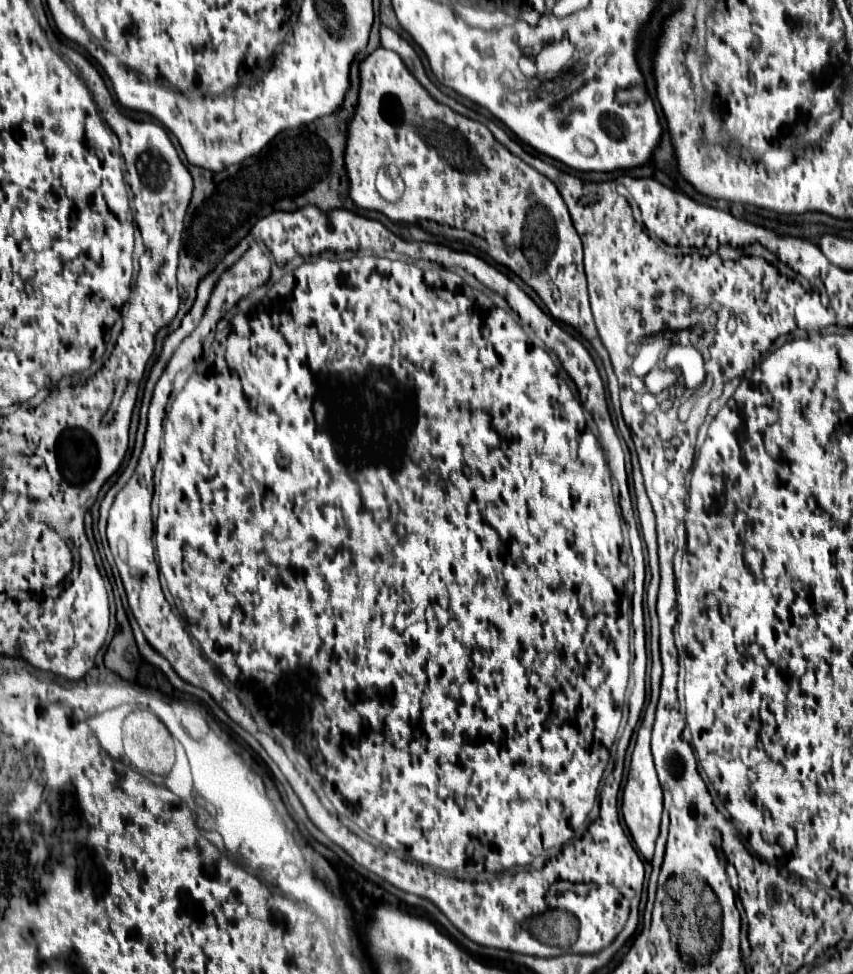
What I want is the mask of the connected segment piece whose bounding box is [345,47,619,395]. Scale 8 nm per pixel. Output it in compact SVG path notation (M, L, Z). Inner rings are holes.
M379 47L361 63L361 91L359 105L355 117L349 125L347 151L345 151L345 167L351 183L351 199L355 205L363 209L373 209L385 213L393 221L409 221L419 227L433 227L435 223L459 227L473 231L489 241L487 253L501 265L509 267L515 275L519 275L529 287L537 291L547 309L557 321L563 321L575 327L585 339L591 341L599 357L603 359L605 369L609 371L609 389L611 395L619 393L617 377L609 363L609 355L605 345L597 335L597 327L589 309L587 295L587 279L583 264L583 244L569 217L569 211L557 191L557 187L539 171L529 167L517 155L513 155L507 147L503 147L491 131L473 119L457 115L453 109L437 103L423 87L417 83L413 73L405 67L397 53ZM397 165L403 181L405 193L397 203L387 203L377 193L377 175L379 167Z

